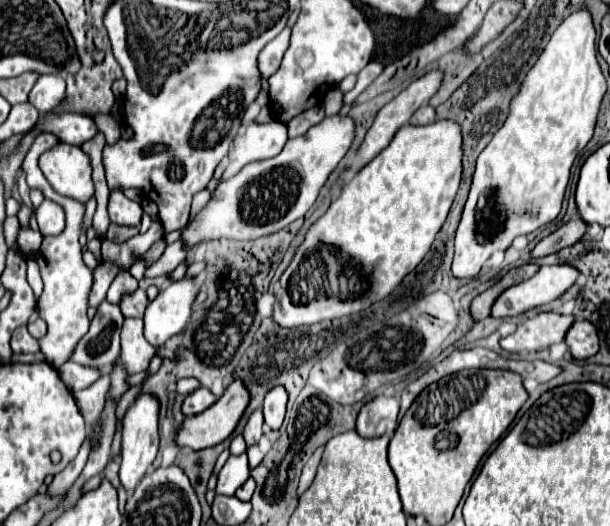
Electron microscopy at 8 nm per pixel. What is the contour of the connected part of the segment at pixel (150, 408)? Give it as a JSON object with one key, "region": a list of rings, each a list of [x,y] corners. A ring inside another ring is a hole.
{"region":[[[142,393],[132,403],[132,407],[124,415],[124,429],[122,429],[122,453],[120,453],[120,481],[126,491],[132,491],[138,481],[142,481],[146,467],[156,459],[158,455],[158,419],[160,419],[160,401],[152,393]]]}

